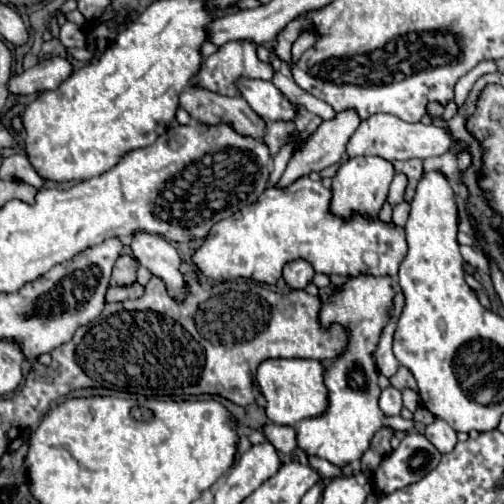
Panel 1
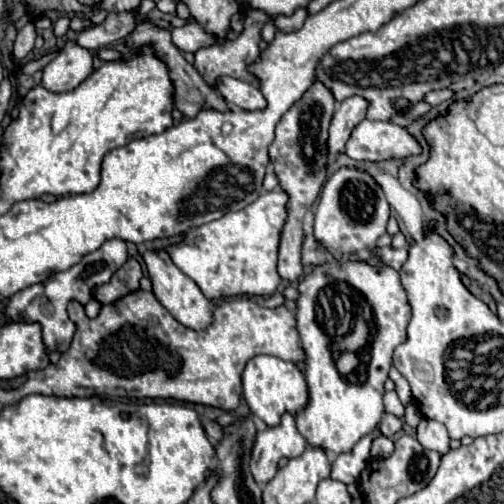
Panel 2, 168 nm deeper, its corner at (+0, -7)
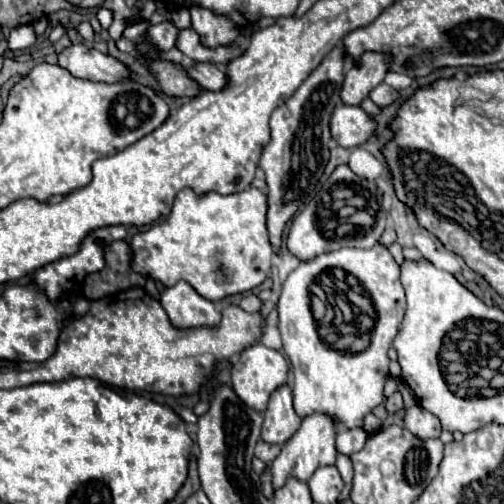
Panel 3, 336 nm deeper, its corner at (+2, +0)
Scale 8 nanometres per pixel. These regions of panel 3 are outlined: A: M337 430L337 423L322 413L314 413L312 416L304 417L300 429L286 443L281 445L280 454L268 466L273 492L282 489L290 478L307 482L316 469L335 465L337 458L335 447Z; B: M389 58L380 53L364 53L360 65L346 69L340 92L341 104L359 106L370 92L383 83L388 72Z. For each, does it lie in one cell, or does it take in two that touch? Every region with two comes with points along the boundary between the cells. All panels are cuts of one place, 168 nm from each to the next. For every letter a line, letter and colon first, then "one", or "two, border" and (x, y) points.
A: one
B: one

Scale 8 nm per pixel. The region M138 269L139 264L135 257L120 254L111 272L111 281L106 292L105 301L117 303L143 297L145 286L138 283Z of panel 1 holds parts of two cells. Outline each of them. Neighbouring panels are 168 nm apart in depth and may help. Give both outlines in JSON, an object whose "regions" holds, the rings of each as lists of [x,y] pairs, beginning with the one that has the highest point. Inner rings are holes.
{"regions":[[[[120,254],[111,272],[112,285],[129,285],[137,280],[138,261],[132,255]]],[[[138,280],[129,285],[112,285],[108,286],[105,301],[108,303],[117,303],[133,300],[135,298],[143,297],[143,293],[145,293],[145,286],[139,284]]]]}

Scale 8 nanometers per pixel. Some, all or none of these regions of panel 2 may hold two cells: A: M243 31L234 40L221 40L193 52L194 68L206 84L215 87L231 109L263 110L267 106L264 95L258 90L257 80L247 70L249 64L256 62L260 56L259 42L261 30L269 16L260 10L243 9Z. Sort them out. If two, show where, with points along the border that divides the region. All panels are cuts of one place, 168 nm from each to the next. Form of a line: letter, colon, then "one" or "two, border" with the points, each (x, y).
A: two, border (255, 84), (230, 75), (221, 75), (215, 81), (215, 86)

